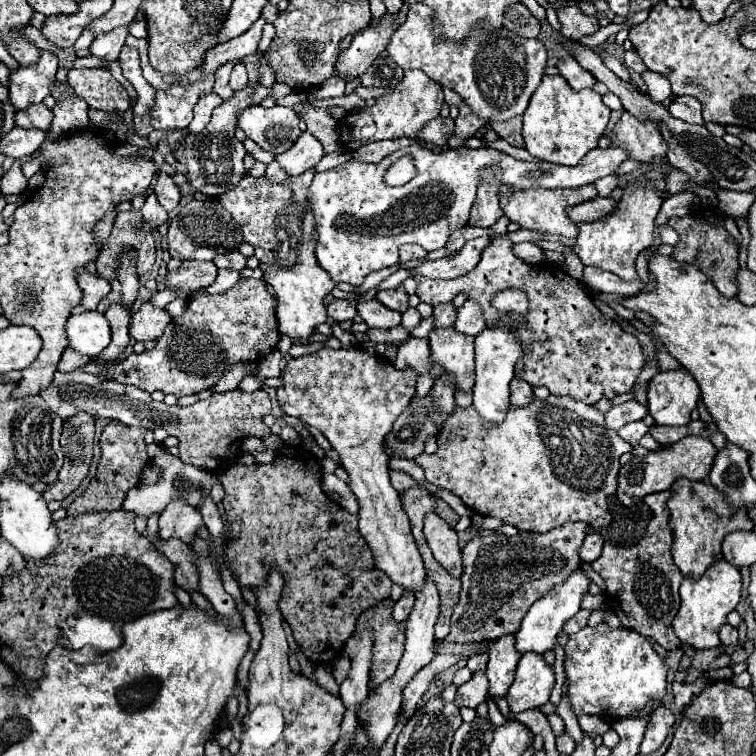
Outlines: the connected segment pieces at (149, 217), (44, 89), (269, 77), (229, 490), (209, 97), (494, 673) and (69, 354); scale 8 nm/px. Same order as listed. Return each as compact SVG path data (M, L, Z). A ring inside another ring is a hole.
M148 194L146 202L142 206L142 216L154 230L168 224L168 214L162 210L162 206L158 206L158 200L156 200L154 194Z
M42 50L38 62L30 68L18 68L10 74L10 104L14 110L28 108L30 104L42 102L54 86L58 70L58 58L52 52Z
M264 57L260 59L260 70L260 84L267 88L271 88L276 83L276 79L274 72Z
M284 444L272 464L234 464L218 474L218 480L226 490L222 500L228 524L224 560L238 586L258 592L266 586L268 574L278 570L284 578L278 608L290 624L300 652L314 664L334 664L342 656L346 640L354 634L360 612L388 598L392 590L390 578L376 570L374 556L358 534L358 516L346 512L338 502L322 492L320 462L302 444Z
M210 92L210 94L204 94L198 102L196 102L196 106L194 106L194 120L190 122L190 126L188 126L188 134L200 134L204 128L206 128L206 124L210 122L210 116L212 116L212 110L216 108L216 106L220 106L222 104L222 100L214 94L214 92Z
M504 634L498 640L490 642L488 656L490 660L486 676L490 680L490 696L504 696L510 680L514 680L514 670L520 658L514 646L514 634Z
M66 348L62 354L62 360L58 364L58 370L60 372L76 372L76 370L84 368L88 362L90 362L90 358L82 356L82 354L74 354L74 350Z

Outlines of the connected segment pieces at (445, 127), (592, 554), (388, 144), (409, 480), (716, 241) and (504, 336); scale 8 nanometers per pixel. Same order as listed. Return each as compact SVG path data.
M436 118L434 122L428 122L426 128L422 128L422 134L420 138L416 138L416 142L432 142L436 146L442 146L452 134L454 134L454 120Z
M590 532L586 538L584 538L584 542L582 542L582 546L580 546L580 558L584 560L584 562L594 562L598 556L600 556L600 552L602 552L602 544L604 544L604 540L602 540L602 536L600 534L596 534L596 532Z
M398 138L398 140L378 140L378 142L370 142L366 146L362 146L360 150L356 150L352 154L352 160L358 162L380 162L384 156L388 156L394 150L406 148L408 144L412 144L414 140L408 138Z
M390 472L390 480L392 480L392 486L398 490L398 492L404 492L404 490L408 490L408 488L422 488L422 484L420 482L416 482L412 476L408 476L408 474L402 474L402 472Z
M686 216L684 218L672 217L669 219L668 224L673 227L679 234L680 240L678 244L674 246L674 252L672 252L672 258L678 260L678 262L684 262L684 264L692 264L696 266L698 270L702 270L710 280L712 284L724 294L724 296L736 296L736 272L740 268L738 264L738 242L734 242L734 238L722 228L722 226L716 226L716 224L710 224L706 218L702 216Z
M486 328L476 338L476 384L474 408L488 424L500 424L506 418L510 404L510 380L514 378L514 364L522 356L522 348L508 328Z

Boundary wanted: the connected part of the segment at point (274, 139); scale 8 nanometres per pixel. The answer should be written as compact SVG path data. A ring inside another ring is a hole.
M250 106L238 116L238 126L250 136L262 150L282 154L298 140L302 130L298 128L300 116L292 108L284 106Z

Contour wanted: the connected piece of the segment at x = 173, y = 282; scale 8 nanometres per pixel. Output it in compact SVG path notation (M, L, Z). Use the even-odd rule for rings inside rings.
M182 262L182 266L174 272L168 272L166 276L166 284L168 286L176 286L180 288L180 298L184 298L186 292L190 290L198 290L198 288L206 288L210 286L218 276L218 268L214 262Z

